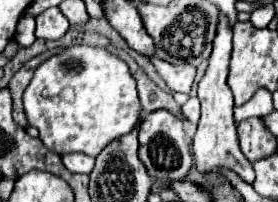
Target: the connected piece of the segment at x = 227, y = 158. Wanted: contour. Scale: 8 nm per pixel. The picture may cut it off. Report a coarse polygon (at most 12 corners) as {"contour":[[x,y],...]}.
{"contour":[[224,16],[208,68],[198,82],[202,116],[194,168],[232,170],[254,182],[252,164],[232,138],[232,92],[226,84],[232,32]]}

